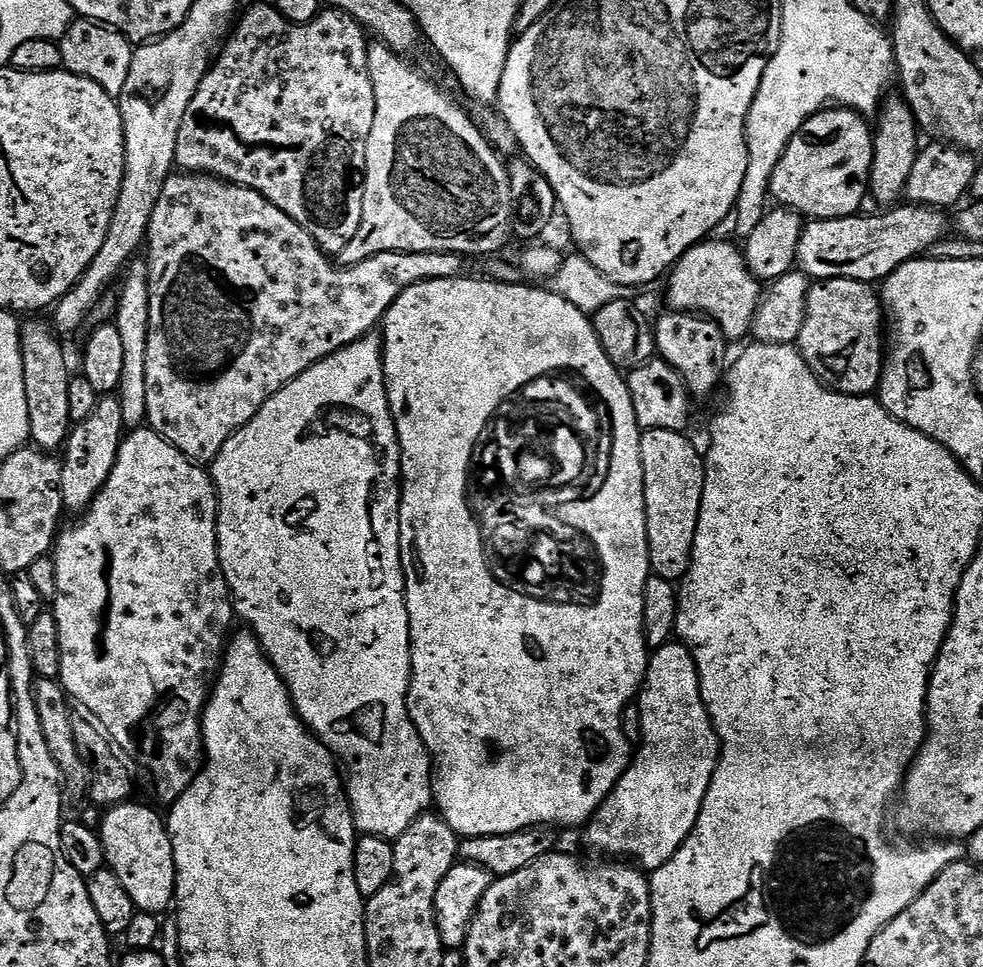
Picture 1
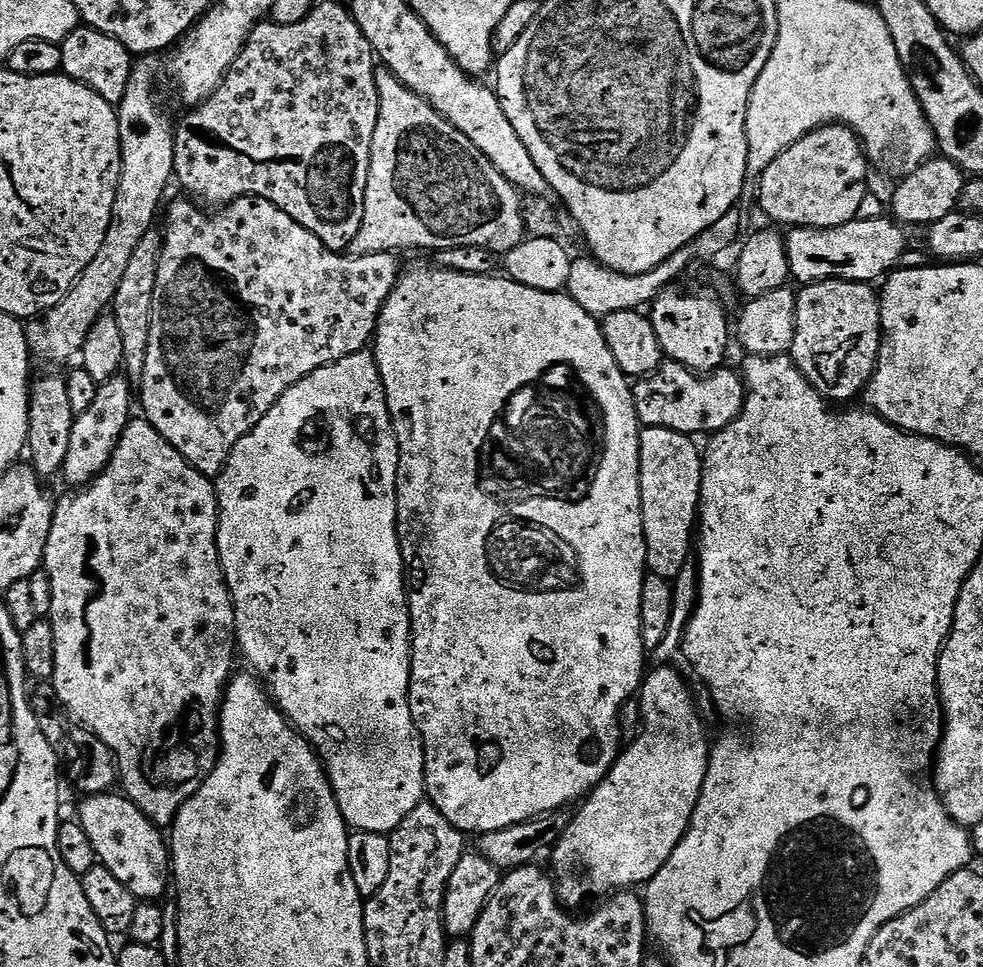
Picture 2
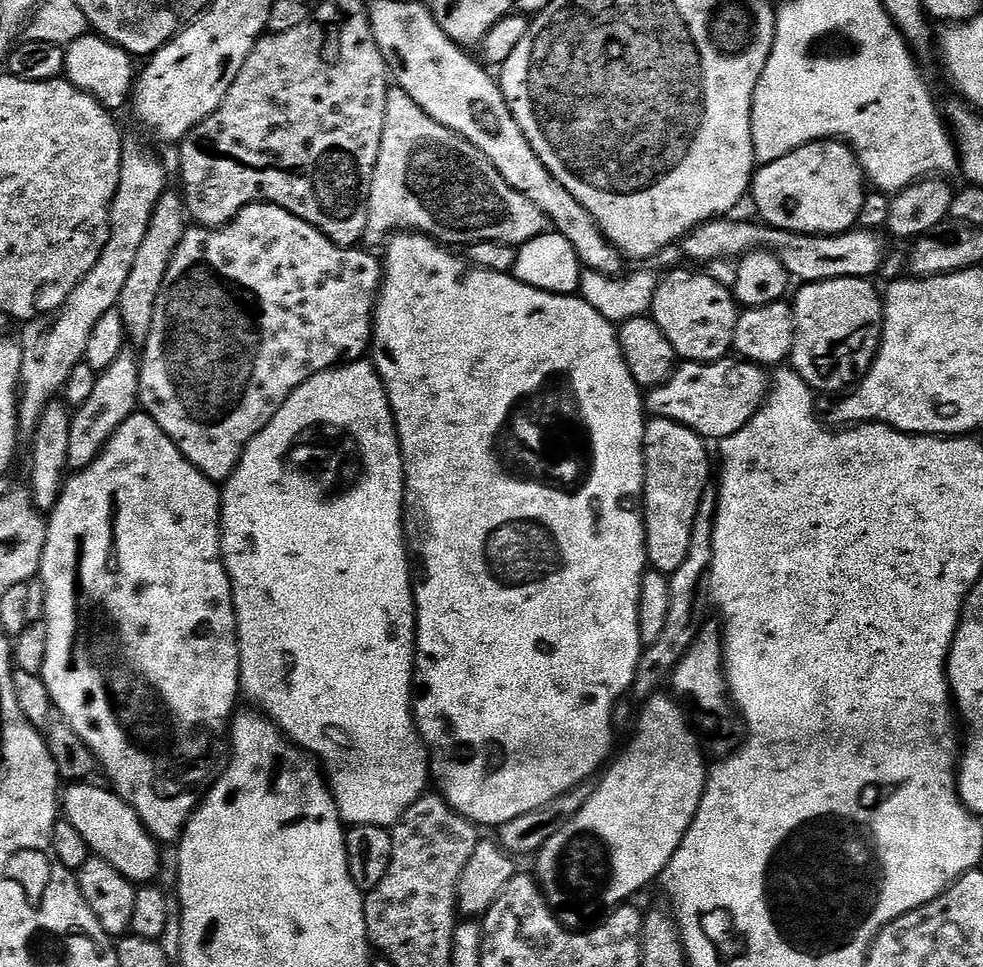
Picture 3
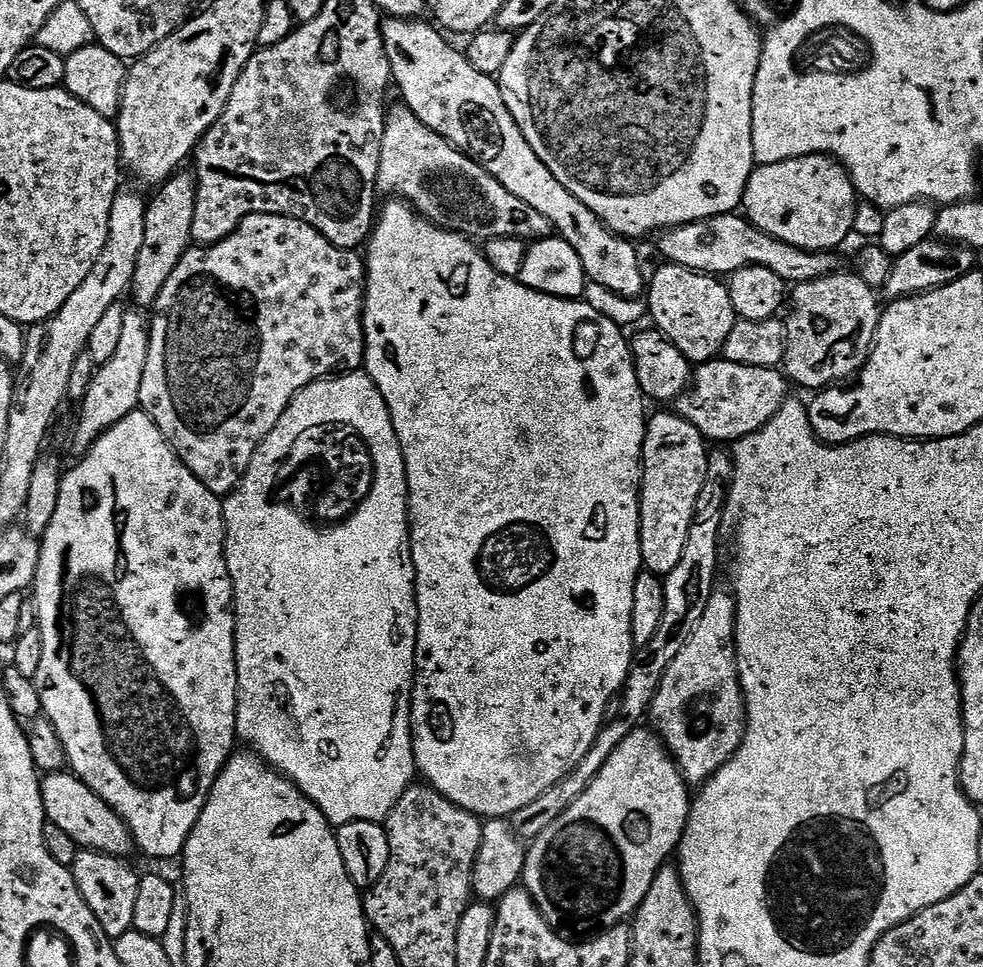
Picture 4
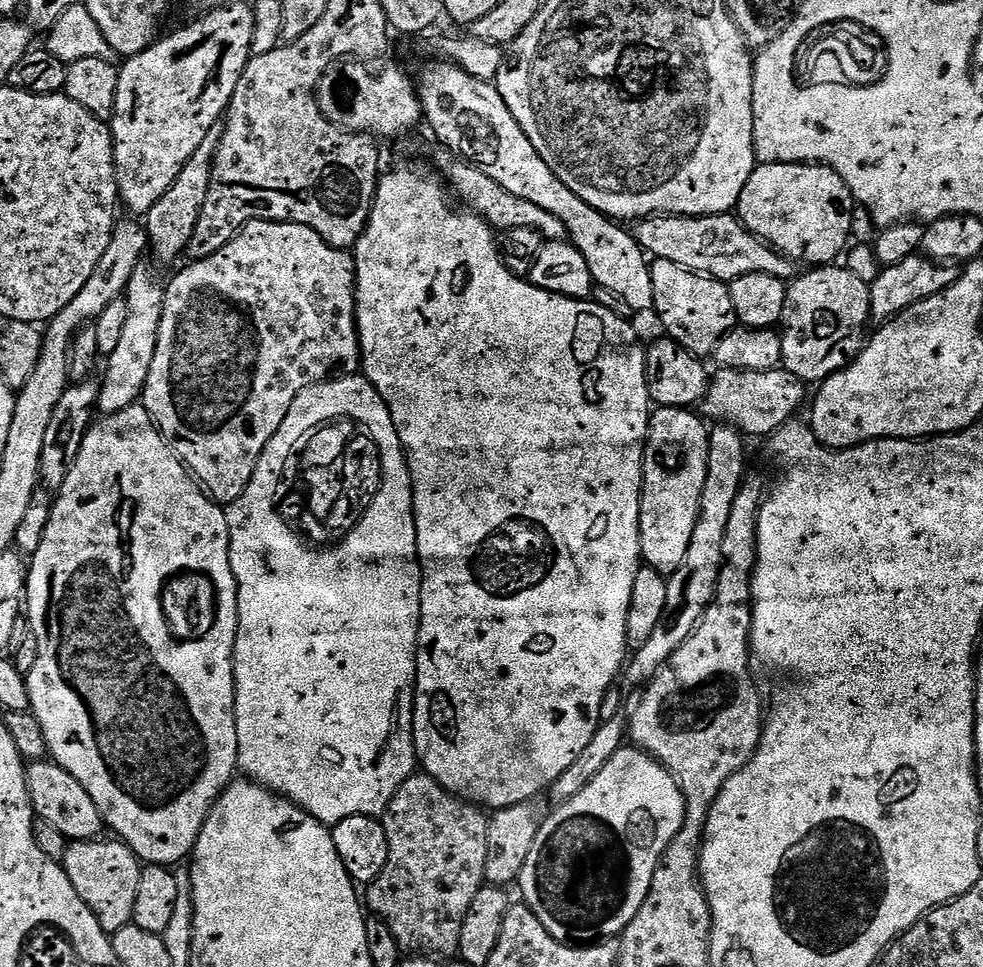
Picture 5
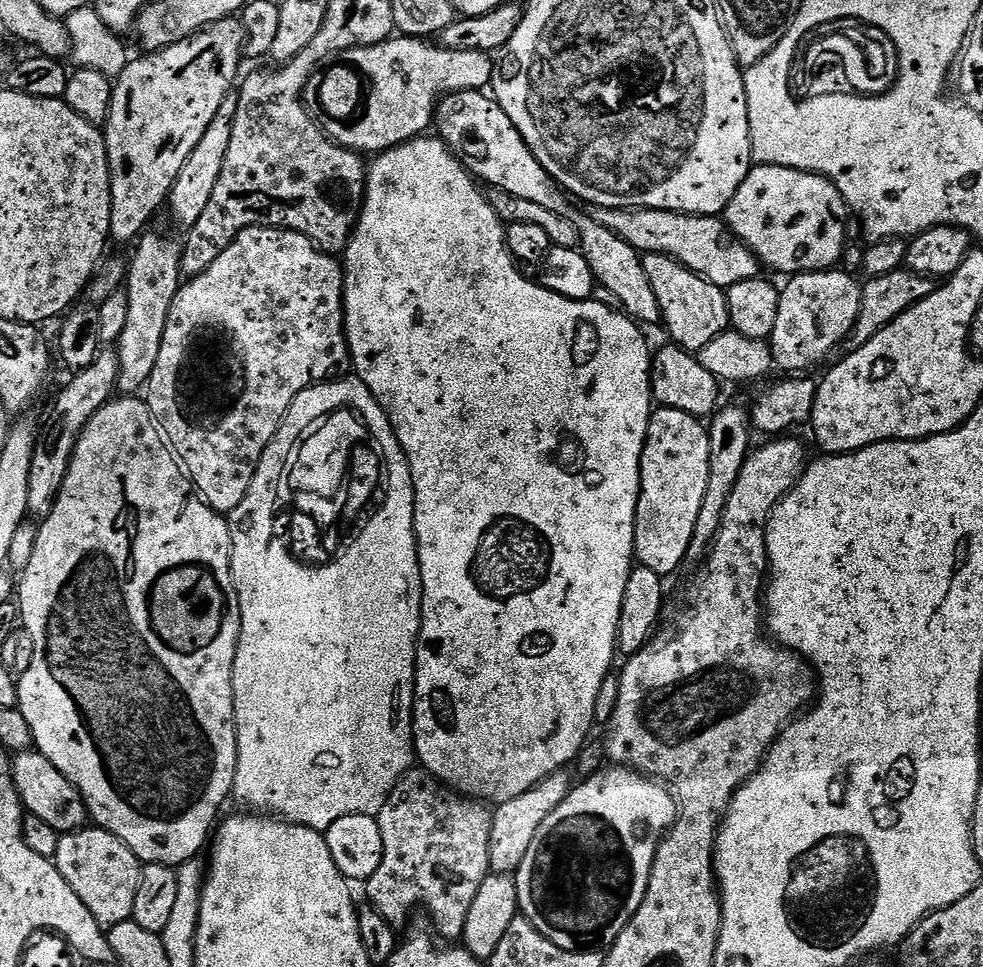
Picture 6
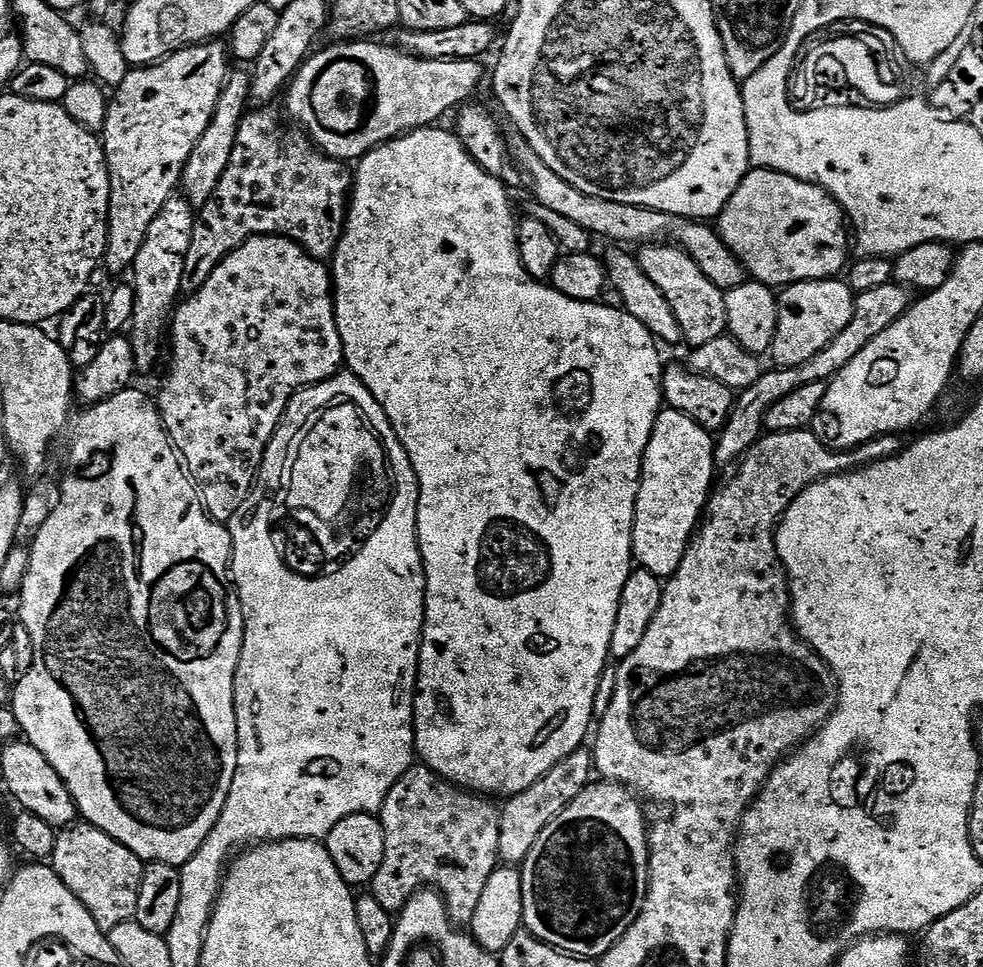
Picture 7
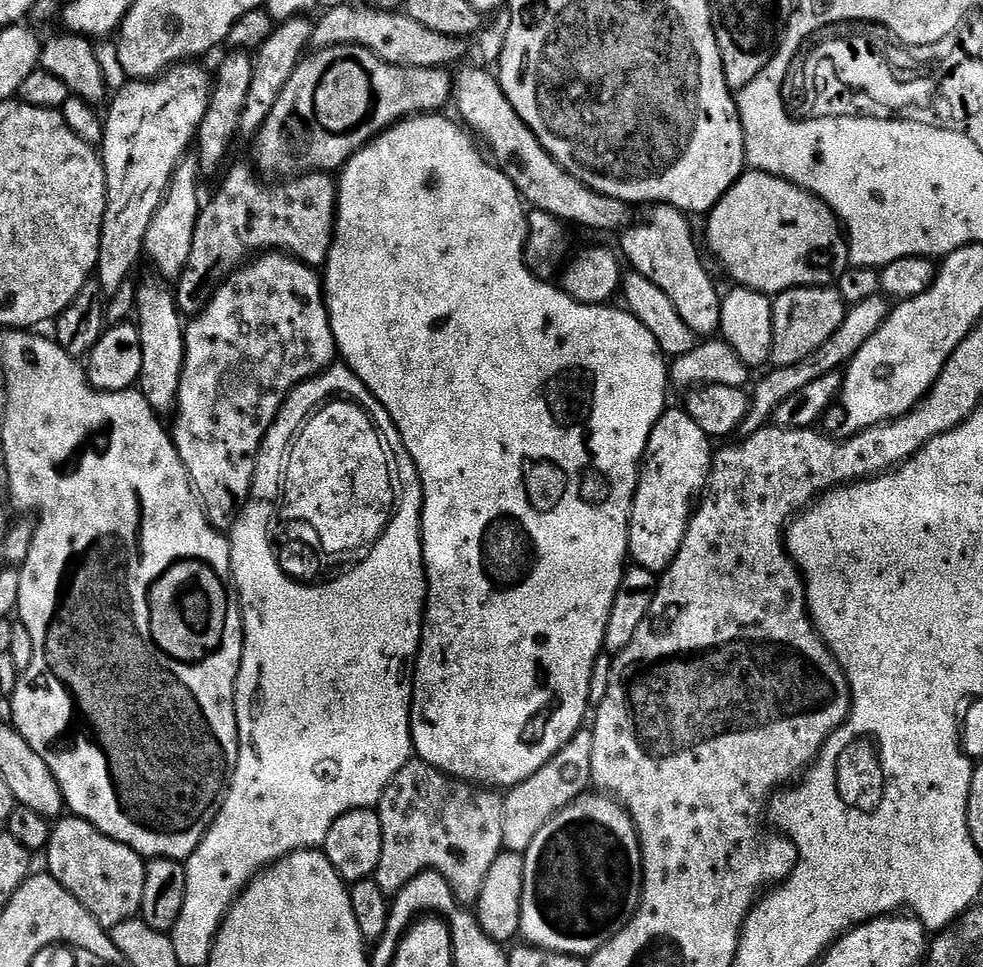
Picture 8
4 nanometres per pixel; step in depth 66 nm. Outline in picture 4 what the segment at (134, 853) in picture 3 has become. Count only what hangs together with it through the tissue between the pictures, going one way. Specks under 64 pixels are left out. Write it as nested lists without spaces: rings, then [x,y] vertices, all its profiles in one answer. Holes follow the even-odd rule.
[[[71,771],[50,772],[41,779],[42,802],[47,823],[59,826],[74,838],[77,847],[89,852],[105,852],[121,858],[131,857],[134,841],[124,819],[109,804],[102,802],[94,790],[86,786]]]

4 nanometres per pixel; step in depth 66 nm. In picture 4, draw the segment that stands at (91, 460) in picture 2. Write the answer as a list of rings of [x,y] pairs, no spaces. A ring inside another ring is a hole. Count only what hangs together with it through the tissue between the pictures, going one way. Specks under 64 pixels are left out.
[[[125,311],[122,318],[122,334],[118,338],[118,347],[110,362],[99,365],[90,382],[90,390],[86,390],[86,398],[79,401],[80,417],[76,420],[76,433],[72,436],[73,457],[79,458],[102,438],[102,434],[110,426],[118,426],[126,414],[140,408],[142,394],[142,374],[146,374],[146,354],[150,354],[150,320],[143,311]]]

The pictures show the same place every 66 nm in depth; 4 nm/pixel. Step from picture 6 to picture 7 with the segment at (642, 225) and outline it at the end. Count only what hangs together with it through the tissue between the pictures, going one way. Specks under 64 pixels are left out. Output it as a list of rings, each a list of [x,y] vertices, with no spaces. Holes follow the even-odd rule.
[[[516,134],[513,137],[510,140],[510,155],[517,169],[532,183],[532,192],[536,195],[533,196],[535,203],[546,206],[546,210],[563,214],[565,218],[570,218],[570,222],[578,222],[578,226],[592,233],[593,237],[600,239],[601,236],[604,240],[612,240],[608,242],[616,246],[643,246],[665,242],[674,244],[686,254],[690,254],[690,258],[698,262],[702,274],[706,274],[706,278],[710,278],[710,282],[714,282],[714,286],[718,286],[725,293],[734,290],[734,286],[746,283],[743,262],[728,249],[719,231],[711,223],[687,220],[685,216],[666,214],[662,210],[639,208],[626,202],[610,202],[606,198],[582,194],[582,190],[570,186],[570,182],[558,178],[558,174],[554,174],[554,170],[550,170],[550,166],[546,166],[546,162],[542,162],[538,154],[534,154],[524,136]]]

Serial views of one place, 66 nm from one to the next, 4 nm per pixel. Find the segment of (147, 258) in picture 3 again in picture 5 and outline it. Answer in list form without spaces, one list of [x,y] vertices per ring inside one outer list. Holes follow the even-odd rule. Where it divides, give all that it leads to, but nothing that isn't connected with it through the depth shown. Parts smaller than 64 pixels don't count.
[[[220,126],[210,129],[206,138],[202,138],[202,146],[190,154],[178,178],[174,178],[170,190],[166,190],[166,194],[162,194],[162,198],[158,198],[158,202],[154,202],[154,206],[146,213],[148,247],[157,265],[172,264],[179,256],[183,257],[187,253],[190,238],[194,238],[194,226],[198,226],[198,218],[202,214],[202,206],[206,206],[206,194],[209,193],[212,177],[212,159],[216,156],[218,142],[222,142],[223,133],[223,127]]]

